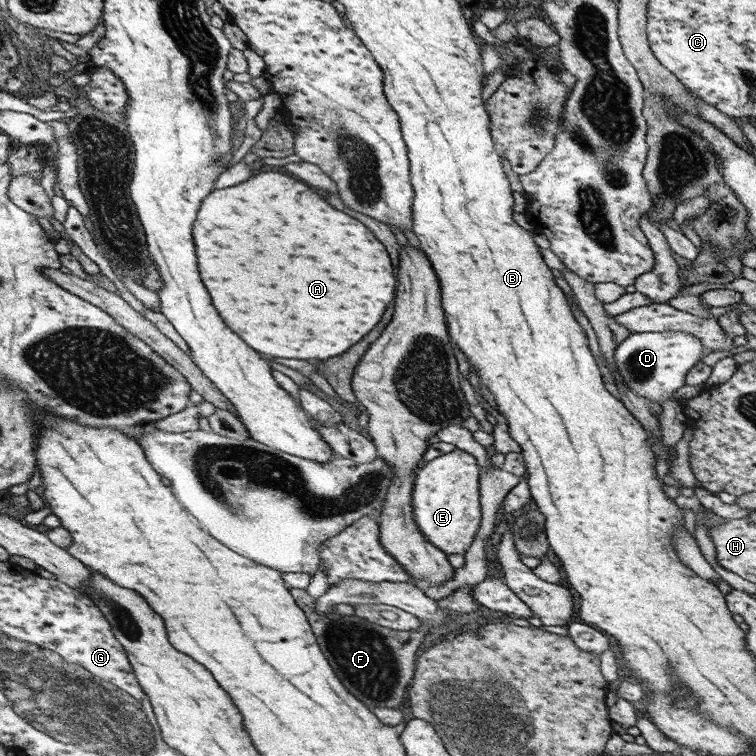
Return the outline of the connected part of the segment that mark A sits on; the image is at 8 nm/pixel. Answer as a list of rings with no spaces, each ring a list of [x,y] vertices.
[[[261,172],[251,175],[249,180],[213,190],[208,196],[202,199],[199,211],[193,221],[193,242],[195,242],[195,256],[197,256],[197,266],[199,266],[199,276],[211,296],[211,302],[223,322],[253,350],[275,356],[275,358],[299,358],[299,360],[325,360],[329,356],[345,352],[349,346],[353,346],[359,338],[363,338],[381,318],[385,312],[385,306],[393,298],[393,270],[387,258],[387,252],[383,250],[381,242],[373,238],[373,234],[355,218],[345,216],[343,212],[331,208],[325,200],[321,200],[309,186],[293,180],[293,176],[280,174],[279,172]]]

